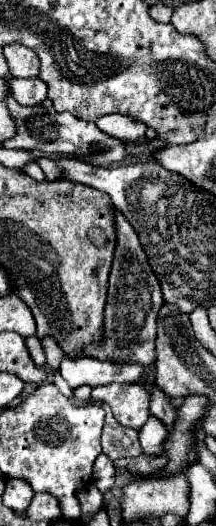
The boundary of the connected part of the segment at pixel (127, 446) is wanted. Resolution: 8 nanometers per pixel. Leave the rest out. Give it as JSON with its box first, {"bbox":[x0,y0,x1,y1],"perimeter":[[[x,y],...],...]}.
{"bbox":[100,403,142,461],"perimeter":[[[100,403],[100,407],[106,412],[105,422],[101,436],[102,452],[106,453],[112,461],[120,457],[138,457],[142,455],[140,443],[138,443],[138,431],[122,427],[107,403]]]}

